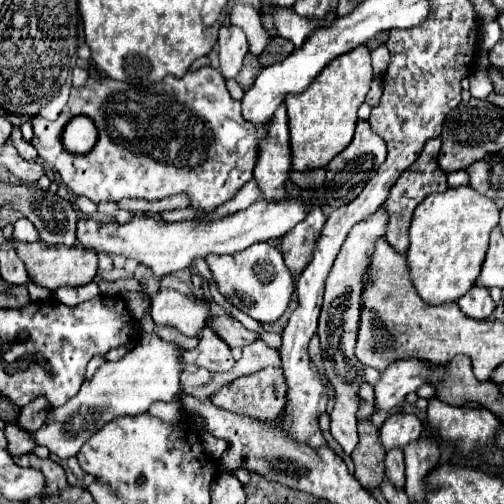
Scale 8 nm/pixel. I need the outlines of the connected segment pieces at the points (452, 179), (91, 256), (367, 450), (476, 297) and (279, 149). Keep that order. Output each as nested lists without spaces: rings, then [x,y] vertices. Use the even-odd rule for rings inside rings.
[[[456,170],[446,174],[448,176],[448,186],[450,188],[458,188],[458,186],[466,186],[468,184],[468,174],[464,170]]]
[[[12,238],[10,240],[18,254],[18,258],[26,264],[28,276],[34,284],[44,286],[48,290],[56,290],[60,286],[84,286],[92,282],[98,270],[98,254],[92,248],[80,248],[80,246],[54,246],[54,244],[44,244],[44,242],[18,242]]]
[[[370,420],[358,422],[360,442],[352,452],[352,460],[356,464],[354,476],[364,488],[378,488],[384,478],[384,456],[386,450],[378,440],[378,428]]]
[[[474,286],[470,292],[466,292],[458,300],[458,306],[466,316],[476,318],[476,320],[486,320],[496,308],[490,292],[486,288],[478,288],[478,286]]]
[[[286,106],[274,112],[272,122],[268,124],[266,138],[260,140],[258,160],[254,168],[254,178],[266,200],[286,198],[286,180],[290,172],[290,142],[288,142],[288,118]]]

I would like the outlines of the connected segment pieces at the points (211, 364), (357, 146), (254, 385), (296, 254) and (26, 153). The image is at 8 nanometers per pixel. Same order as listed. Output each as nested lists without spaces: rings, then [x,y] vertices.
[[[210,328],[202,330],[200,344],[194,350],[182,352],[182,360],[210,372],[228,372],[234,366],[230,346],[224,344],[224,340],[220,340]]]
[[[358,120],[354,140],[348,144],[348,148],[344,152],[340,152],[326,166],[326,180],[322,186],[324,204],[330,208],[340,208],[340,206],[348,204],[352,198],[356,198],[362,192],[364,184],[376,174],[376,170],[380,168],[380,164],[384,160],[386,160],[386,142],[376,132],[372,132],[372,128],[366,120]]]
[[[264,368],[260,372],[248,374],[240,380],[234,380],[228,386],[224,386],[216,396],[210,398],[210,402],[224,408],[224,410],[232,410],[236,414],[244,414],[244,416],[252,416],[252,418],[258,418],[264,422],[272,422],[274,418],[280,416],[280,412],[284,408],[286,390],[288,390],[288,386],[286,386],[286,378],[284,378],[282,368]]]
[[[318,198],[312,204],[306,220],[302,220],[286,236],[278,240],[278,250],[284,254],[284,260],[292,274],[300,274],[308,266],[308,260],[312,258],[312,252],[316,248],[316,240],[324,226],[324,220],[326,216],[322,214],[322,204]]]
[[[14,126],[12,134],[10,134],[10,140],[12,140],[12,144],[16,146],[16,150],[20,152],[20,156],[22,156],[22,158],[26,158],[26,160],[36,160],[36,158],[38,158],[36,148],[34,148],[30,142],[26,142],[26,140],[22,138],[20,128],[16,128],[16,126]]]

